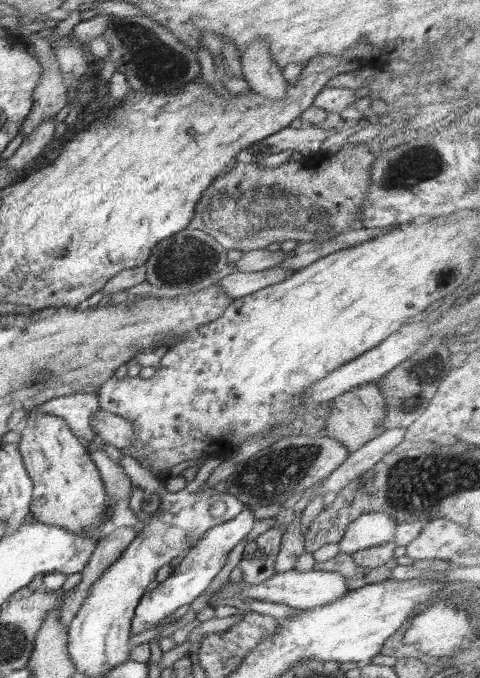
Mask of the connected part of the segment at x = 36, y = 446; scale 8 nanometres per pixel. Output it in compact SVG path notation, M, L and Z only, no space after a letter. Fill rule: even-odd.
M38 411L28 415L21 435L20 454L33 482L30 517L72 533L88 533L100 539L108 497L98 467L86 452L85 442L72 433L60 416Z

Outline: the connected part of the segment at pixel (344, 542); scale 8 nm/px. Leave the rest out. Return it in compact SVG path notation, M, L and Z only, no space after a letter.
M386 512L362 514L346 527L344 537L338 543L340 553L352 555L372 546L393 542L396 525Z

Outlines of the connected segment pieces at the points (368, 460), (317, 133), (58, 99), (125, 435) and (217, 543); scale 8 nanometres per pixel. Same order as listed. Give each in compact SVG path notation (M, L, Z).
M406 427L384 430L358 450L349 453L347 459L334 472L331 472L320 486L314 485L305 490L292 511L300 517L313 497L325 496L332 491L338 493L344 487L361 480L362 475L370 471L381 458L384 458L388 452L404 440L406 430Z
M306 123L298 130L289 127L260 140L246 150L240 150L236 154L235 162L259 162L272 154L288 150L298 151L302 155L315 153L320 150L323 142L333 134L332 130L321 128L319 124Z
M38 33L25 34L28 52L42 66L39 84L33 92L34 105L21 127L24 139L32 135L36 128L55 117L68 102L69 81L62 75L56 52L50 47L51 38L40 40Z
M101 409L92 416L90 424L98 433L98 440L101 442L108 442L121 450L132 446L134 437L132 421Z
M246 506L240 514L228 522L217 524L215 527L207 530L203 536L190 548L188 555L172 569L169 578L159 586L147 592L141 597L140 603L136 608L134 617L131 621L131 635L142 633L148 629L156 627L166 617L169 617L178 608L191 604L204 592L217 574L226 566L230 551L242 540L248 536L248 533L254 528L257 519L254 512Z

